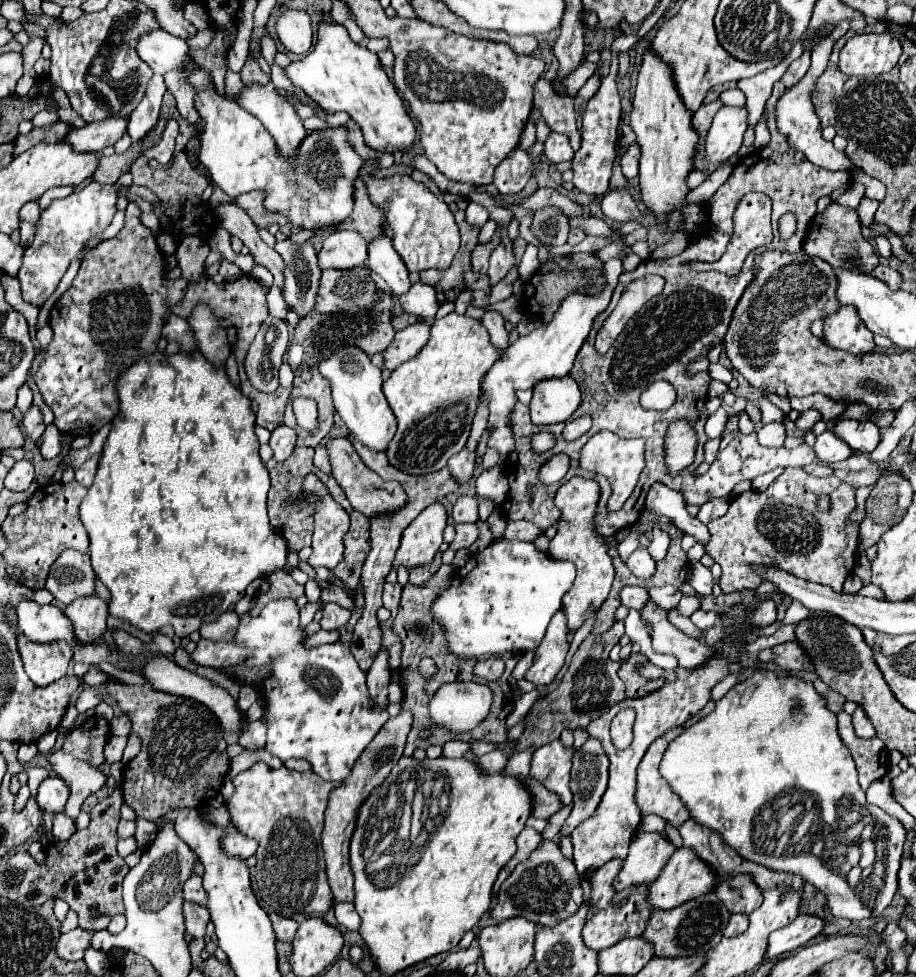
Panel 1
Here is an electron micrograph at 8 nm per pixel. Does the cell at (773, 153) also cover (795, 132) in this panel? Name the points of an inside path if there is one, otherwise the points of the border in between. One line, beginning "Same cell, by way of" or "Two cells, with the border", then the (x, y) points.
Two cells, with the border (784, 95), (776, 107), (778, 132), (785, 138), (791, 149), (801, 152), (802, 156), (806, 157), (806, 160), (818, 166)

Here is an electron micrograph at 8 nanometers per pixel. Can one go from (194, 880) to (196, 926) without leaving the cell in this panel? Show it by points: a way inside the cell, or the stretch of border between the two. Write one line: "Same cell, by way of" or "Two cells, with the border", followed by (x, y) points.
Two cells, with the border (184, 901), (190, 901), (199, 905), (206, 906)

